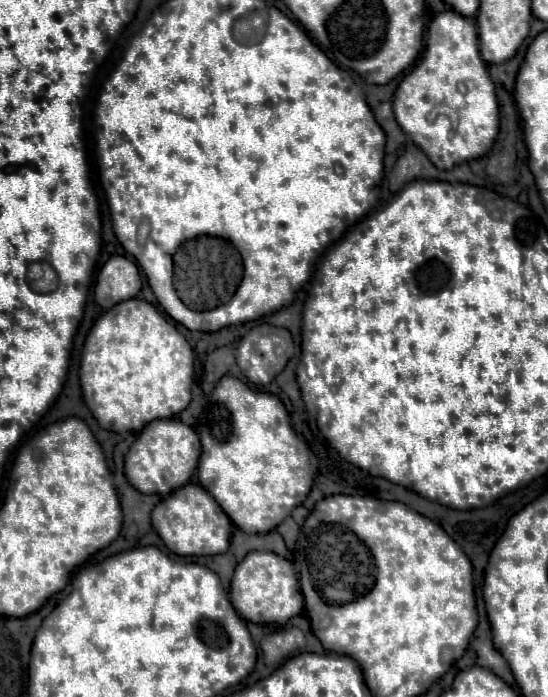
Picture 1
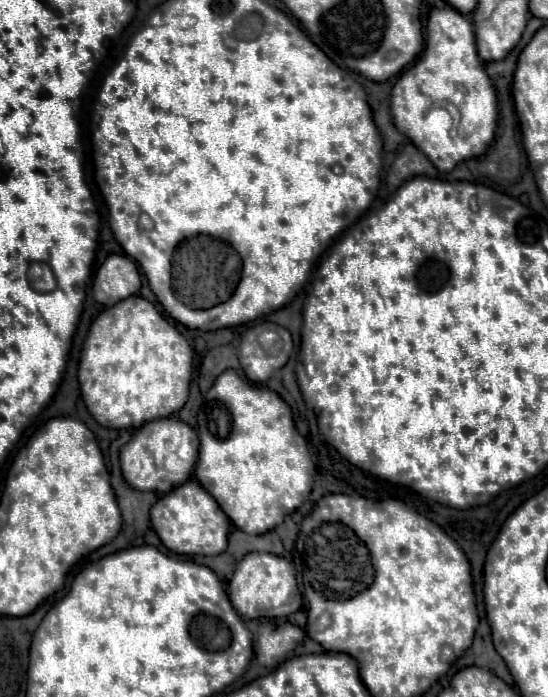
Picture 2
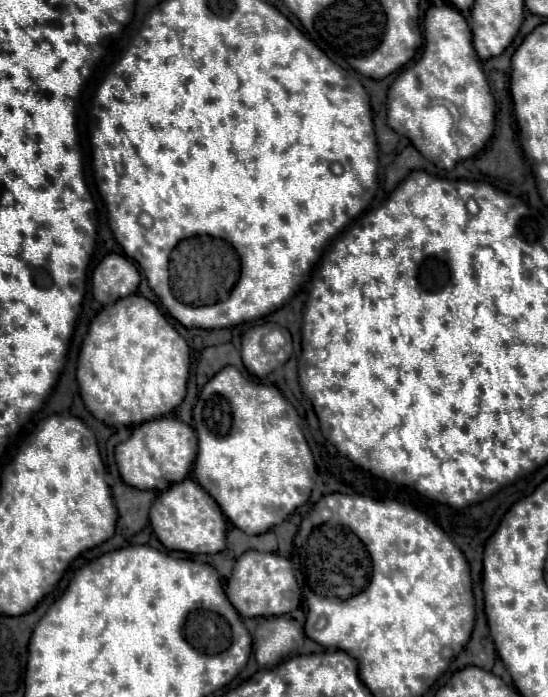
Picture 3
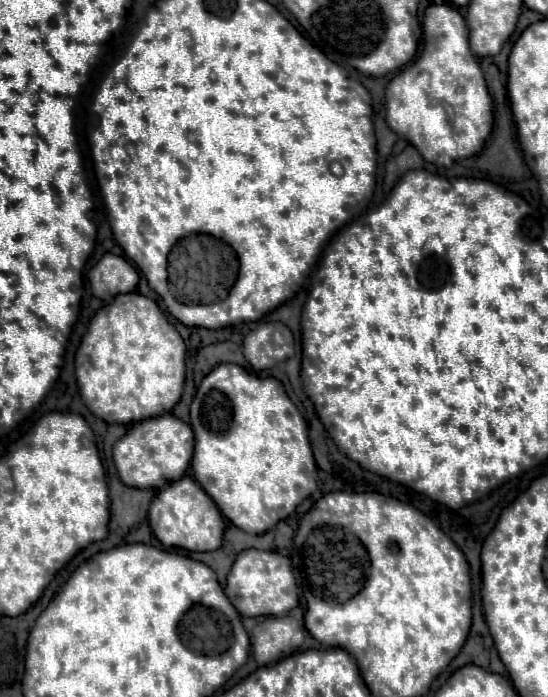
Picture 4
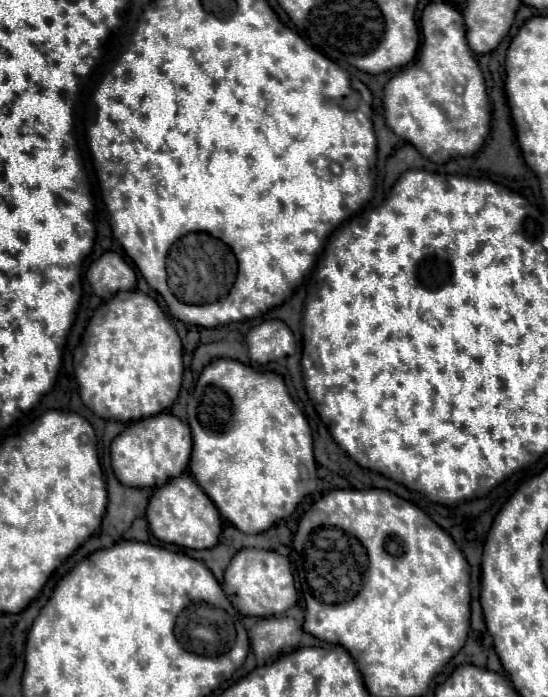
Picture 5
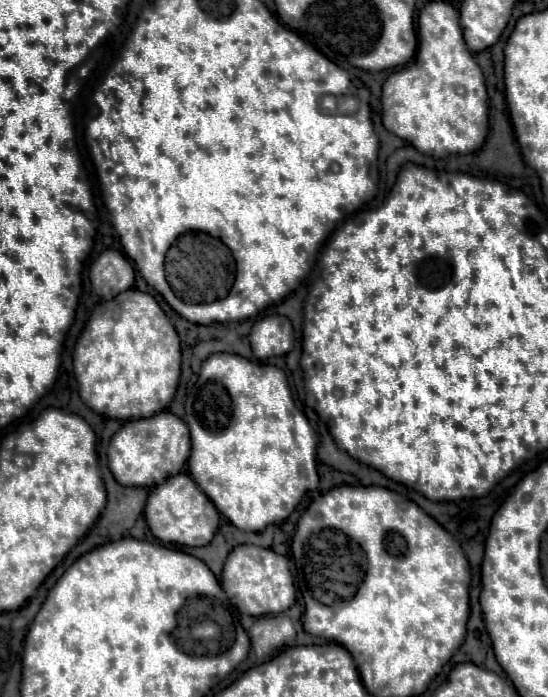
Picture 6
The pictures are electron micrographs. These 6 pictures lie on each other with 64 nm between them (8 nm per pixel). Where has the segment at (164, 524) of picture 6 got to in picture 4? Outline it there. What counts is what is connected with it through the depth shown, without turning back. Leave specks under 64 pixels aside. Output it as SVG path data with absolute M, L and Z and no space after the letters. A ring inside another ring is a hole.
M190 476L170 482L166 488L162 488L156 494L148 510L148 520L150 520L154 536L166 548L176 546L190 552L210 552L222 546L222 536L226 528L224 516L214 504L214 500L210 500L210 496Z

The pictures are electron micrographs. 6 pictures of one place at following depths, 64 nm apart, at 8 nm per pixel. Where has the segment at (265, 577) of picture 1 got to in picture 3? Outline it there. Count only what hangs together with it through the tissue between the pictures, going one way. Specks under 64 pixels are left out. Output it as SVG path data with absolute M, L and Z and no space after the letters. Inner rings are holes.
M256 550L244 552L236 560L236 566L228 580L226 594L242 618L282 616L282 614L294 612L300 606L300 588L292 572L292 562L280 554L266 554Z

